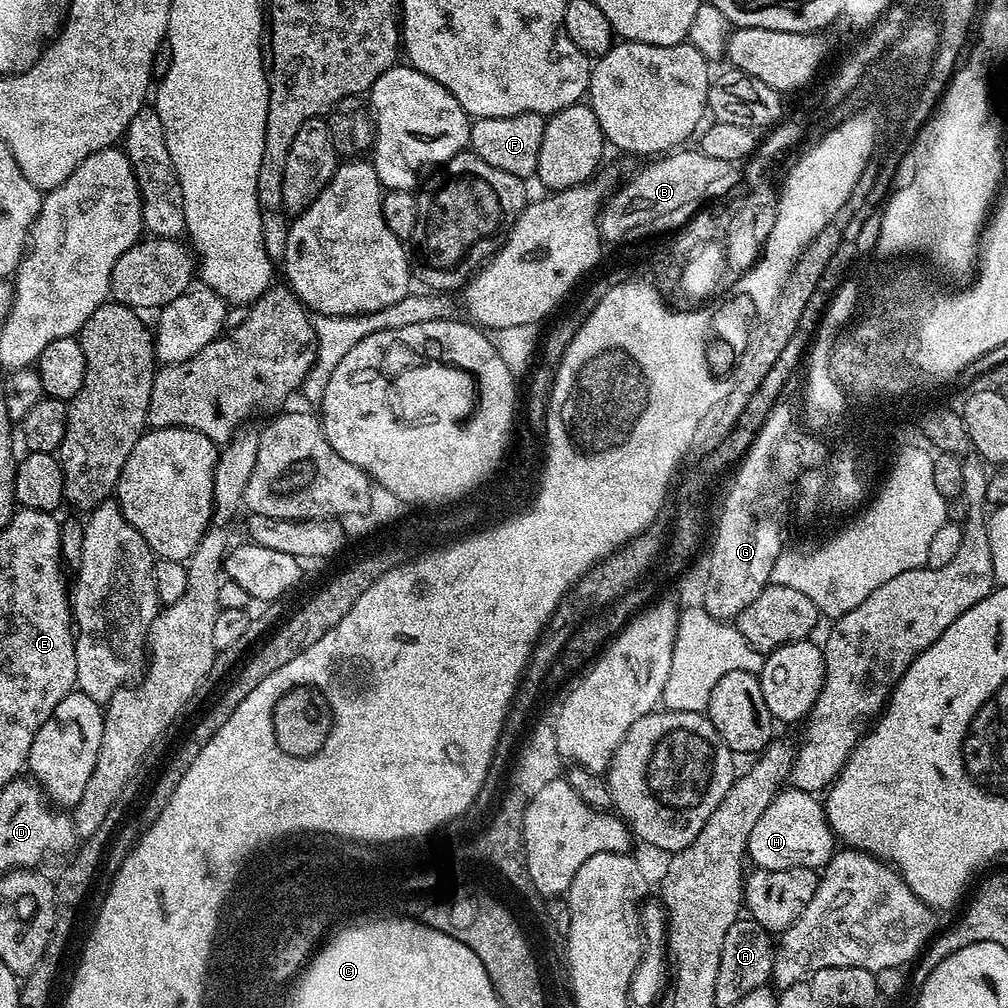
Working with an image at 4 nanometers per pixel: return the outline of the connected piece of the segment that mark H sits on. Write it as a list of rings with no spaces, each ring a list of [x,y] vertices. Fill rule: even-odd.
[[[788,786],[776,793],[766,814],[758,818],[758,826],[750,830],[746,856],[751,863],[753,860],[756,868],[766,870],[820,870],[832,859],[832,844],[834,845],[834,833],[828,824],[823,803],[811,792],[800,792],[797,788]]]

